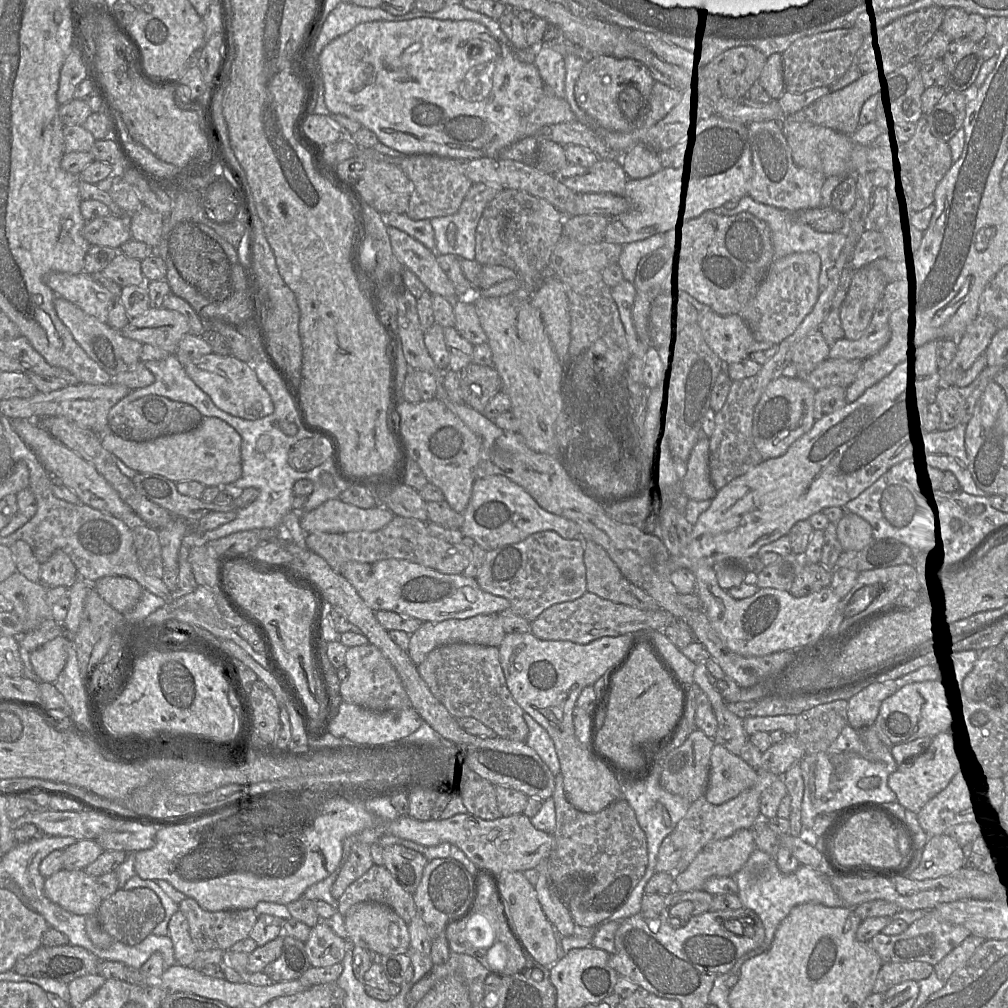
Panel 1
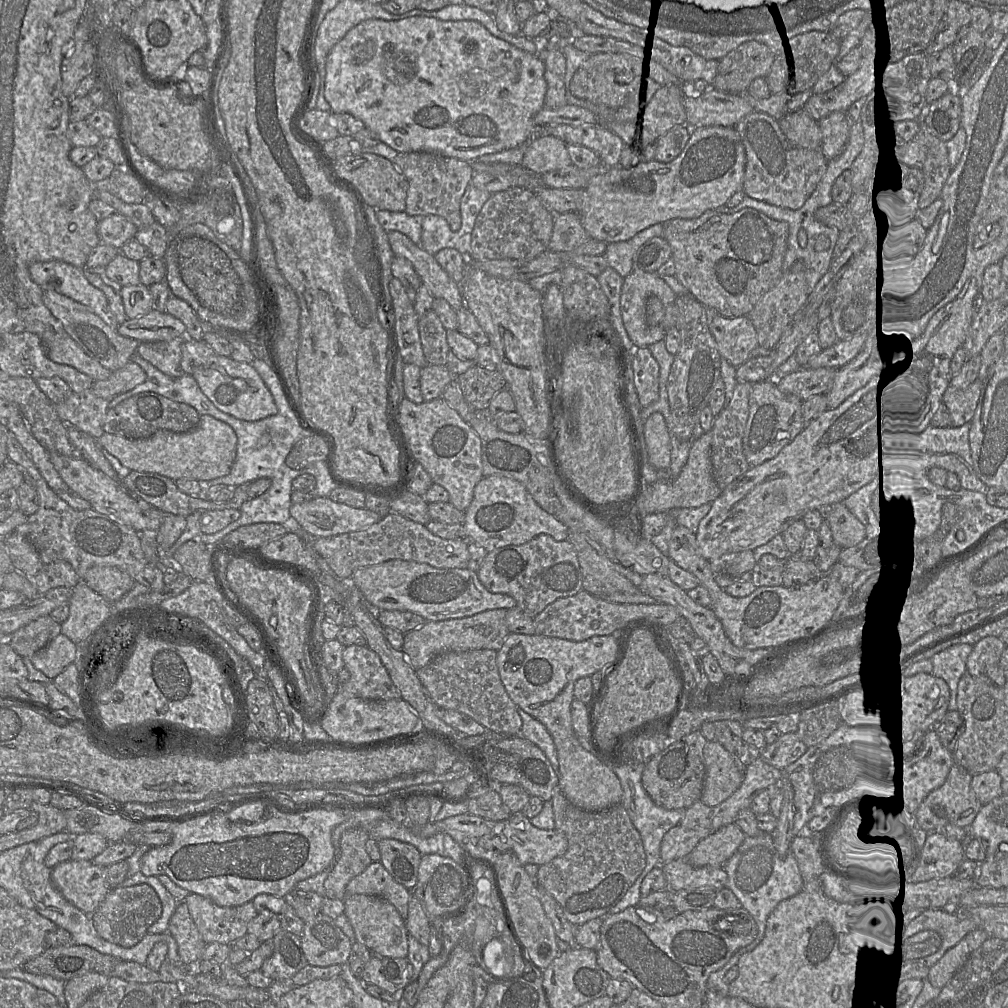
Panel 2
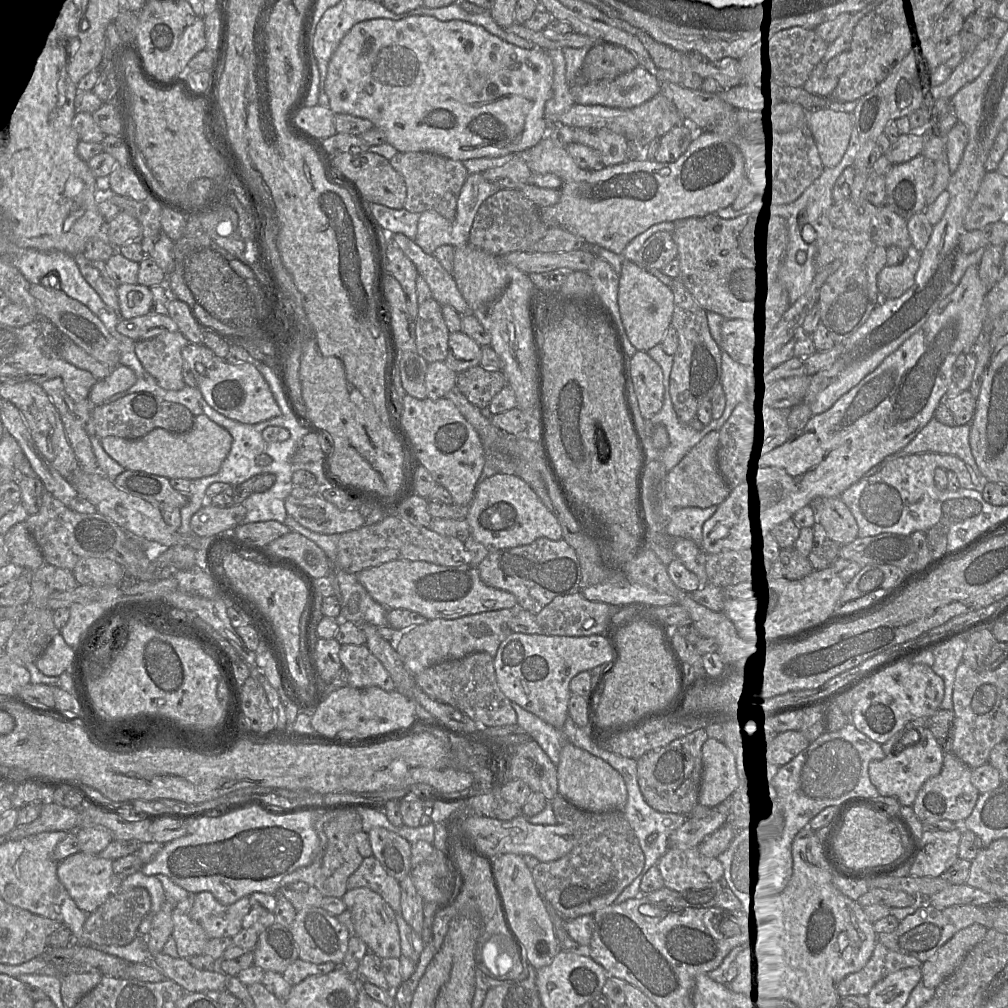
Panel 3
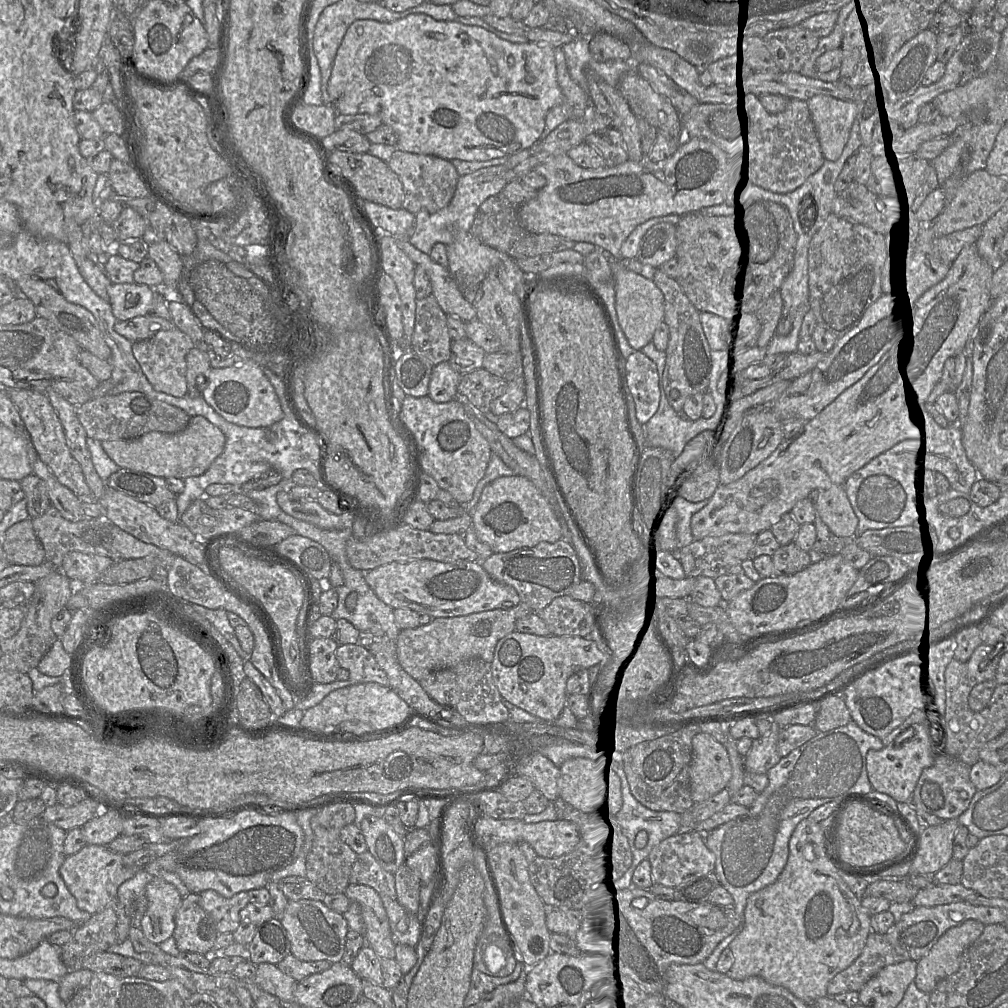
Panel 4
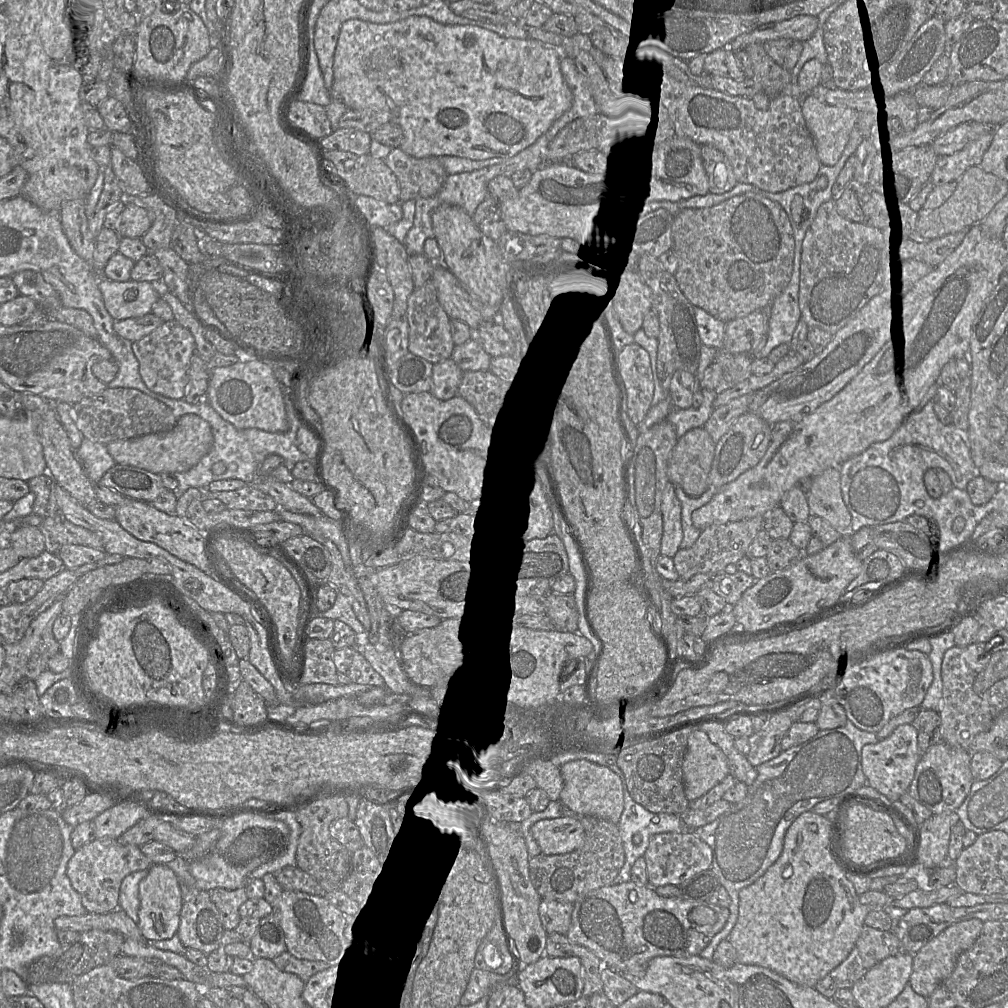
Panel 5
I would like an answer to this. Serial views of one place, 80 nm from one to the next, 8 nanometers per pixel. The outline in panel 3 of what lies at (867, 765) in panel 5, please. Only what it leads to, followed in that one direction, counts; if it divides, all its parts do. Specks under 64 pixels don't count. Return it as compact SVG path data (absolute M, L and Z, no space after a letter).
M918 726L916 731L909 731L900 740L899 747L904 749L899 754L886 755L882 760L870 762L869 777L880 795L894 797L902 806L912 807L922 785L941 772L945 753L927 726Z

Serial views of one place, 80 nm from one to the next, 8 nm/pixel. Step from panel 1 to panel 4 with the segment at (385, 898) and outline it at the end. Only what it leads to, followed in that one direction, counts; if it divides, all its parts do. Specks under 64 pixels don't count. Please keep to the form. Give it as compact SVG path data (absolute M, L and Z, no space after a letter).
M369 851L357 855L349 884L366 885L380 896L397 899L394 874L383 869Z

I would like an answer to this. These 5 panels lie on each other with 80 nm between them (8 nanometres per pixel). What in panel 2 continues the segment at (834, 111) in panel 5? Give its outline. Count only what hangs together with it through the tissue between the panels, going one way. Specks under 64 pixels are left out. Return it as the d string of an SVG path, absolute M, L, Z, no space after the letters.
M832 112L817 121L821 133L821 149L827 161L837 158L845 149L849 133L850 119L846 112Z

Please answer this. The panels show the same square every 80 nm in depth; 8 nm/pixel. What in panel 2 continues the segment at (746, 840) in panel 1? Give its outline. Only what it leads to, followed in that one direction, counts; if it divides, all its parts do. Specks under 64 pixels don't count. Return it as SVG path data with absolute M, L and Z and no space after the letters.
M735 823L721 827L701 840L686 857L693 867L722 867L744 841L746 834Z

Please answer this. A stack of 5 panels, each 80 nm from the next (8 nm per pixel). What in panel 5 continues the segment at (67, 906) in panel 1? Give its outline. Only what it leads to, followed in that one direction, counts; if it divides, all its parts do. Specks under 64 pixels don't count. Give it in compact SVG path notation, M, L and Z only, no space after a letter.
M96 838L75 850L75 853L67 863L66 874L73 889L80 895L82 905L87 913L105 914L119 907L119 889L122 880L127 875L136 871L147 870L150 866L151 861L141 852L140 846L122 845L112 838Z

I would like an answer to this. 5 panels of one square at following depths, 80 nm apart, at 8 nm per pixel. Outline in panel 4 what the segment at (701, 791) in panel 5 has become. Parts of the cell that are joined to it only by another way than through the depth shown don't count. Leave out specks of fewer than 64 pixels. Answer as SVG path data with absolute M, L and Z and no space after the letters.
M701 731L692 740L689 777L694 803L705 801L727 788L732 777L732 766L725 746L706 732Z

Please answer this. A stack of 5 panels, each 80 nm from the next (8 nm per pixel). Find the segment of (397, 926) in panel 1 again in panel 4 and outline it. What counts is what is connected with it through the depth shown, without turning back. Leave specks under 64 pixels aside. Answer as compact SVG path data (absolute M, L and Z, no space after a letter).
M349 884L345 894L351 902L357 902L361 907L366 944L379 958L395 959L396 944L379 893L366 885Z

